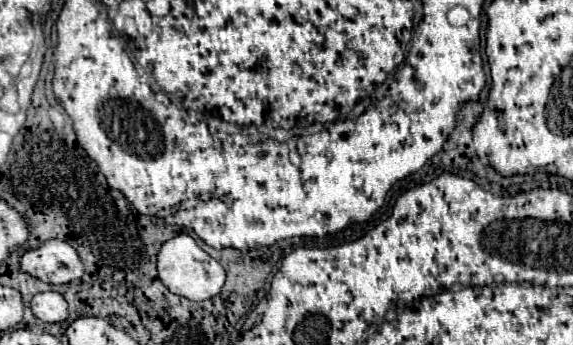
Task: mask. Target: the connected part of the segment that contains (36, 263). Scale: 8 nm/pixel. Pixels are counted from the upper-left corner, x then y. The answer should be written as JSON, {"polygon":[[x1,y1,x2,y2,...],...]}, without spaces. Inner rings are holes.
{"polygon":[[61,239,45,241,21,257,21,271,45,283,71,283,83,277,83,261,77,251]]}

